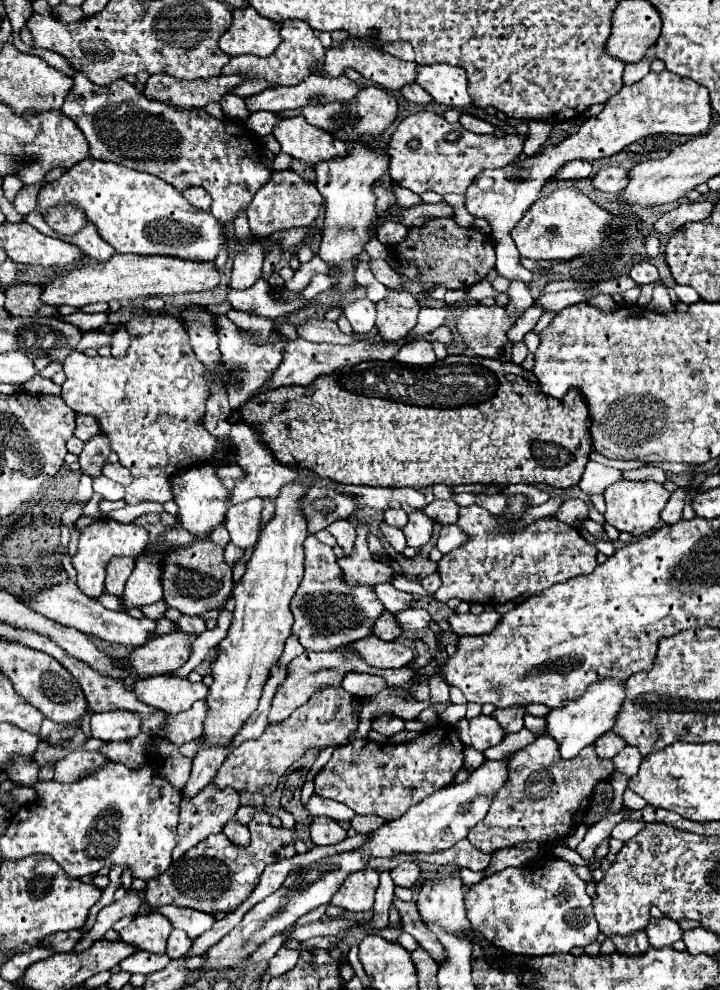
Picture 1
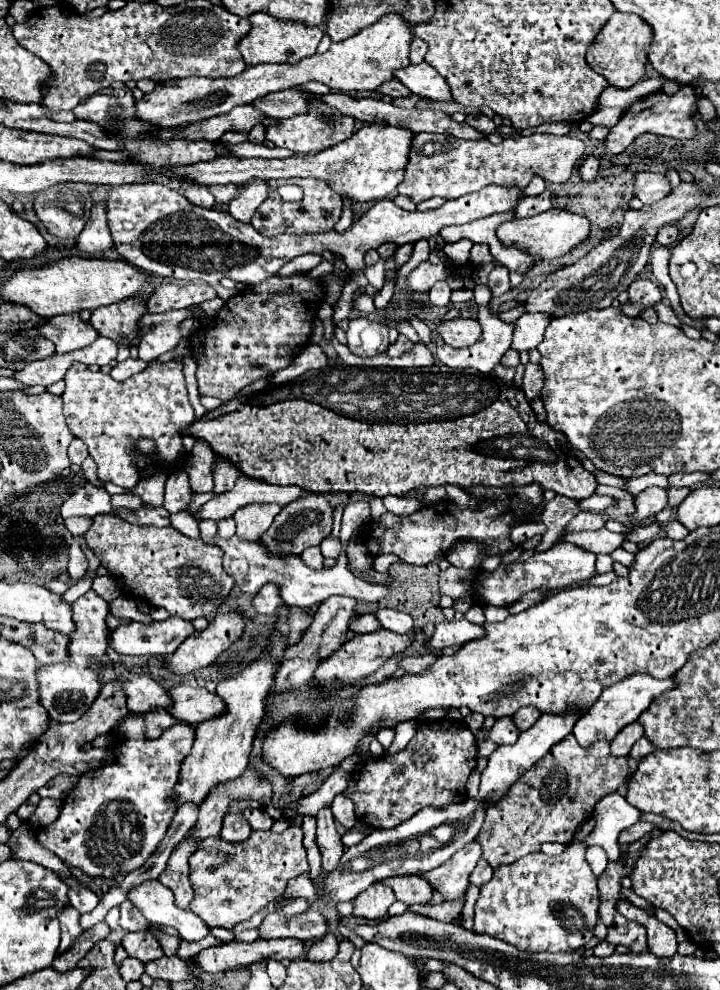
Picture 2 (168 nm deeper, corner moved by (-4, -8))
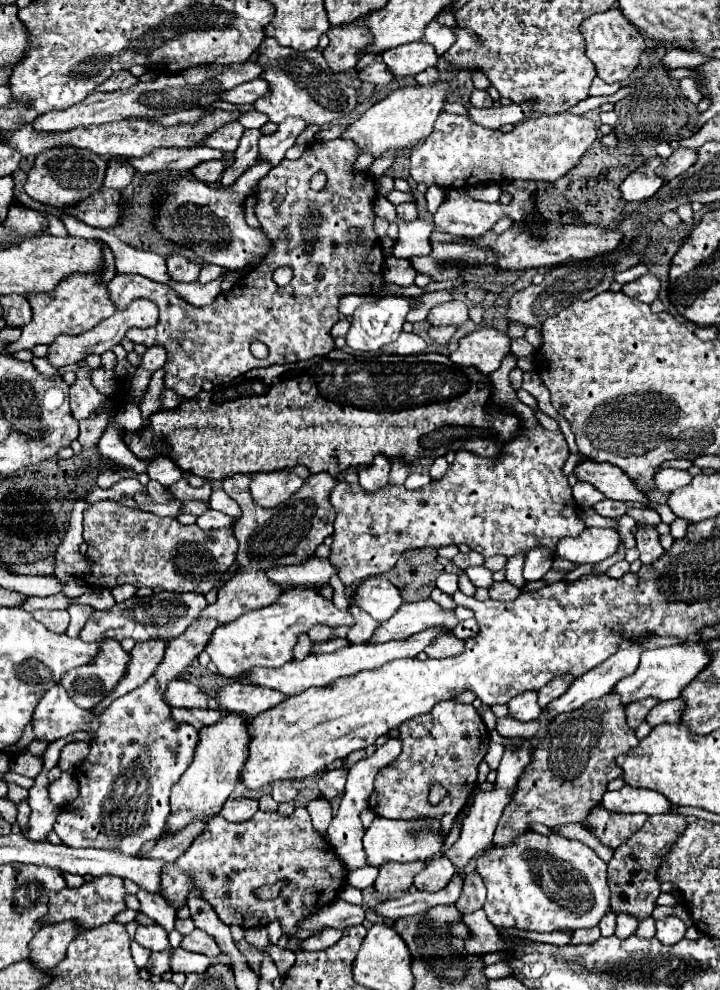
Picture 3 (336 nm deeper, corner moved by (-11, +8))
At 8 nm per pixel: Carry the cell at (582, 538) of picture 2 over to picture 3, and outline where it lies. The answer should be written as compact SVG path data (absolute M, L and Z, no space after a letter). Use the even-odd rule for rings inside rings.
M508 354L502 360L500 368L490 376L494 384L492 404L502 410L516 412L528 430L522 432L522 436L514 438L510 444L504 444L502 458L480 458L480 456L472 456L472 452L460 450L456 452L456 460L448 468L448 472L440 480L434 480L420 490L404 490L404 486L388 484L374 494L366 494L358 484L344 484L344 482L336 484L336 488L330 492L330 502L336 510L334 542L332 542L330 558L340 568L338 578L346 586L358 584L368 576L388 572L396 564L398 556L404 550L412 550L412 548L440 548L448 544L456 544L456 546L468 544L484 558L494 554L514 556L516 552L530 550L532 546L538 544L554 548L560 538L576 536L586 528L584 522L576 516L576 502L572 498L572 490L568 486L566 476L562 474L562 466L570 454L564 434L544 430L534 418L534 412L516 398L516 392L512 390L508 380L512 368L516 368L516 356Z

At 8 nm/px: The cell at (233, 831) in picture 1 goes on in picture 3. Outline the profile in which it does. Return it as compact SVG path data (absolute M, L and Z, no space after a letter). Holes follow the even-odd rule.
M228 798L220 810L220 816L228 822L246 822L258 812L258 800L252 798Z

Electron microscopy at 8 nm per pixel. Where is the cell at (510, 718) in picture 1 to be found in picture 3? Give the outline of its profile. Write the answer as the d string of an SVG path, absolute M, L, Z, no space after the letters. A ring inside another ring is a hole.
M566 676L566 678L556 678L552 682L548 682L544 688L538 690L538 704L544 708L548 702L552 702L554 698L562 696L566 692L566 688L570 686L572 682L572 676Z

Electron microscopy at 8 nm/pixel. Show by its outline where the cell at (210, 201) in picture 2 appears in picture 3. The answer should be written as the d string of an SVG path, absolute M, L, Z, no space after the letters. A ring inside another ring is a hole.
M220 160L204 162L204 164L200 164L200 166L196 166L196 168L192 170L192 174L194 174L200 182L206 182L206 184L218 184L222 172L224 172L224 162L220 162Z

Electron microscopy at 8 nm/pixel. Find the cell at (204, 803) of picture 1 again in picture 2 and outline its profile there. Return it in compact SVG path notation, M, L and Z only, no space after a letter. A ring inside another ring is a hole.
M181 840L167 862L165 872L159 876L161 884L165 884L175 894L175 904L183 910L189 910L189 902L193 900L193 888L189 882L189 856L197 850L197 846L199 844L189 844L189 840Z

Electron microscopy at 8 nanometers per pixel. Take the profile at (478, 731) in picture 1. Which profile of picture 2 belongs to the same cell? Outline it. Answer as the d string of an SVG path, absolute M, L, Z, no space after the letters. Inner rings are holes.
M511 716L499 718L489 732L489 740L493 740L495 744L513 744L517 742L517 738L519 738L519 730L513 724Z

